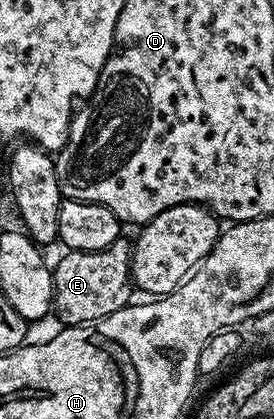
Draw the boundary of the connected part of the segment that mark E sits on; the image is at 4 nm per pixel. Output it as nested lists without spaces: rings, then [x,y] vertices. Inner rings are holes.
[[[122,235],[102,251],[68,251],[63,254],[65,257],[52,269],[52,307],[61,326],[95,326],[96,322],[130,304],[134,294],[132,247],[133,242]]]

